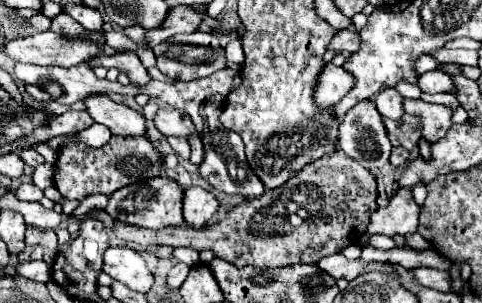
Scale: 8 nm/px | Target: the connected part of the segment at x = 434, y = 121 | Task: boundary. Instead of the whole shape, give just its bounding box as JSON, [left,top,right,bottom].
[403,100,453,142]

